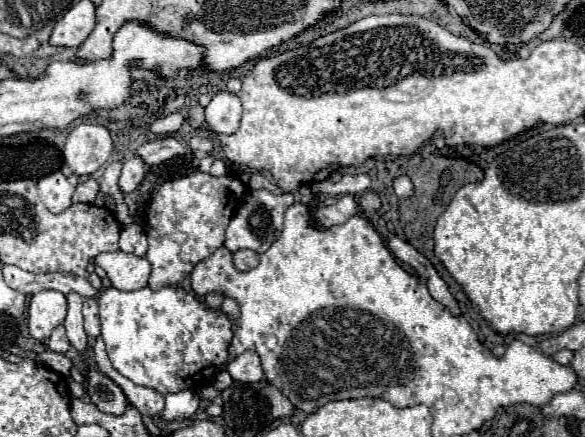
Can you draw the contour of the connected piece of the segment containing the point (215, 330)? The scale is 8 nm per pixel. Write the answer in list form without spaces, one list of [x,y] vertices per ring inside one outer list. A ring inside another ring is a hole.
[[[166,286],[158,292],[146,288],[134,292],[122,292],[116,288],[106,288],[98,296],[100,304],[100,322],[102,322],[102,340],[106,344],[108,358],[114,368],[140,386],[156,388],[162,394],[180,392],[180,390],[198,390],[210,383],[212,372],[224,370],[228,364],[228,344],[232,340],[230,320],[218,310],[208,310],[204,302],[180,286]]]

